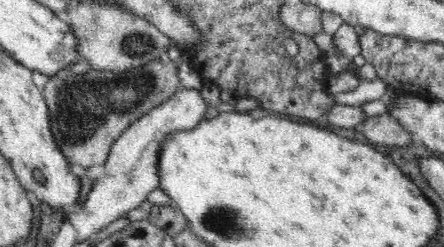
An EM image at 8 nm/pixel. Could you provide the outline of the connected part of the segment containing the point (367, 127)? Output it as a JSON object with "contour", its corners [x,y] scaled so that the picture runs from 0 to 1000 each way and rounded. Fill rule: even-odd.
{"contour":[[[878,462],[824,474],[811,502],[822,551],[838,579],[856,587],[928,587],[932,551]]]}

